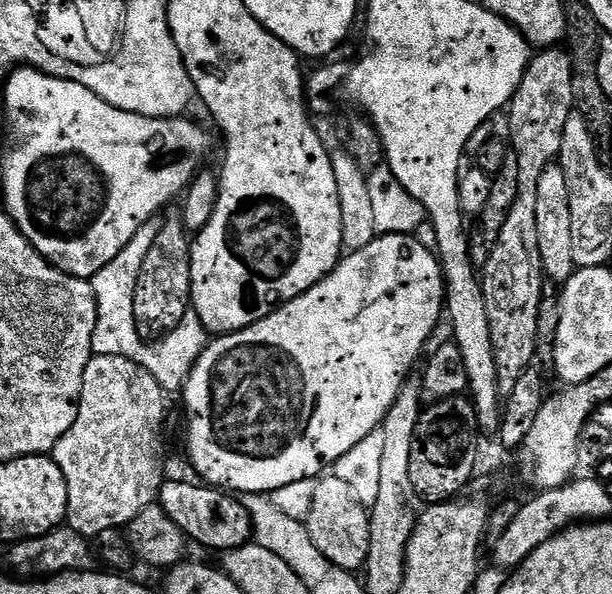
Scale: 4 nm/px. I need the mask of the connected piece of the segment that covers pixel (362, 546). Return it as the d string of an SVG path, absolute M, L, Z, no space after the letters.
M328 474L318 480L312 508L305 522L313 545L317 545L317 549L321 549L321 553L325 553L333 565L355 573L358 567L360 570L366 564L371 516L368 508L363 507L357 497L353 497L353 489L349 489L349 485L345 485L345 481L341 481L335 474Z

